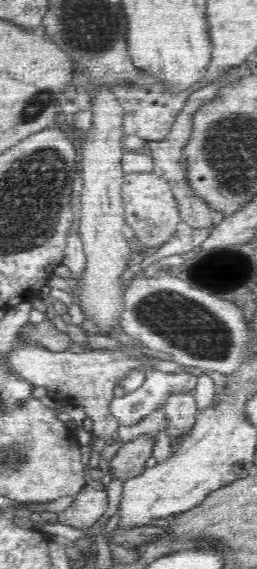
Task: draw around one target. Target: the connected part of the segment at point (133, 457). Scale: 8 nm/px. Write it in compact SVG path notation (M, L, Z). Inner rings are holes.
M145 433L131 442L118 445L118 453L112 458L112 478L129 480L146 470L145 462L152 456L156 433Z

